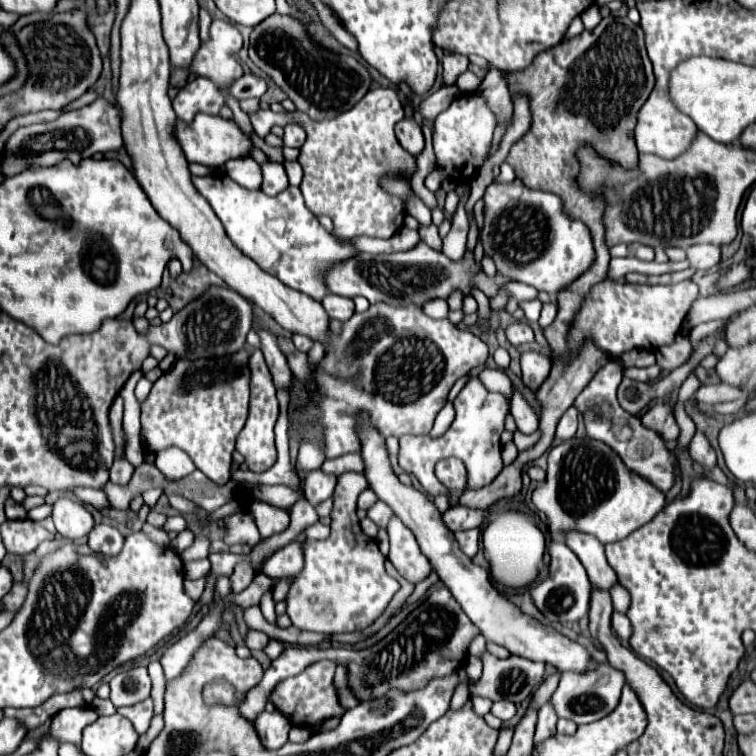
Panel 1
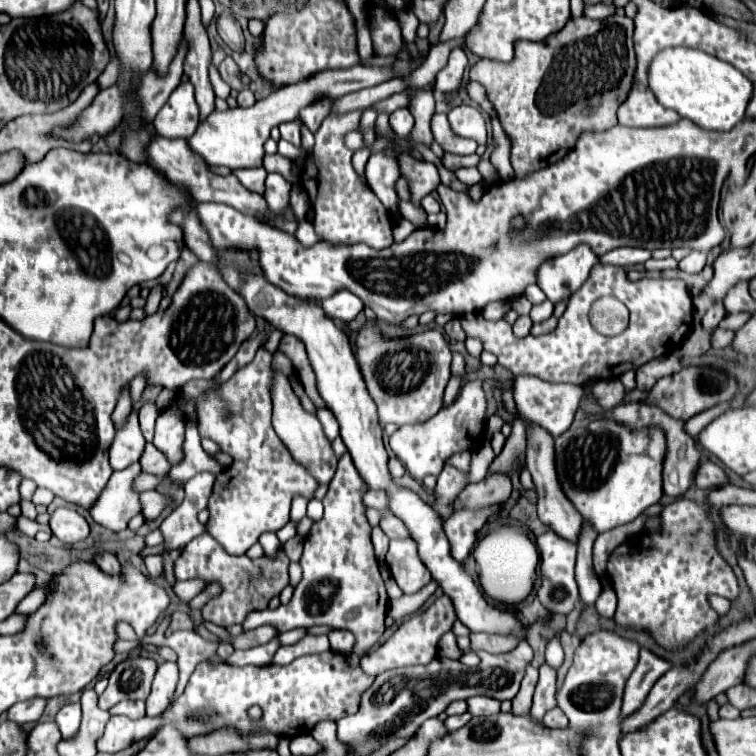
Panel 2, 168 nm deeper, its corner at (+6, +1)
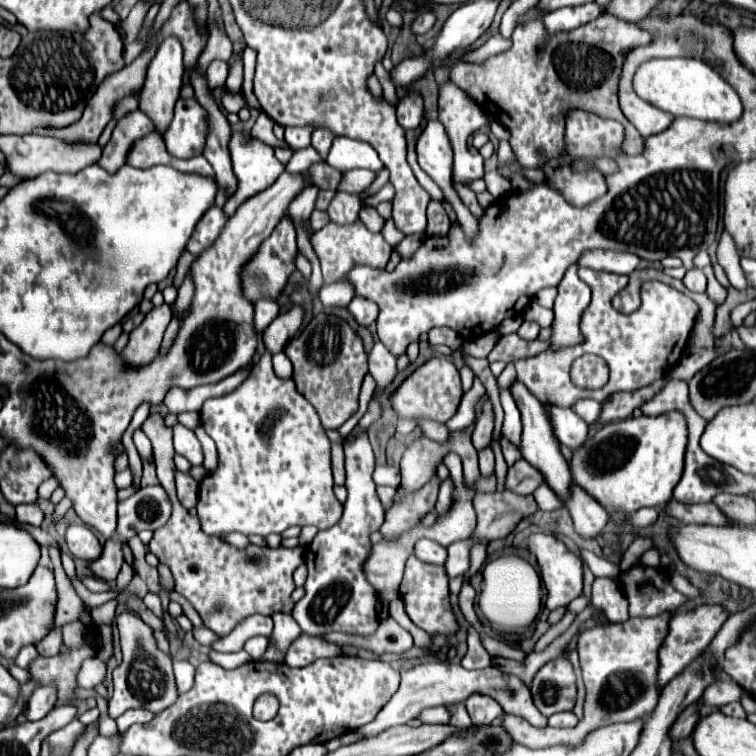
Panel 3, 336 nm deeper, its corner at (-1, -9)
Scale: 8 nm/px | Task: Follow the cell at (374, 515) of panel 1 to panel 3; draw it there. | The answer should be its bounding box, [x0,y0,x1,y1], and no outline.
[415,538,447,564]

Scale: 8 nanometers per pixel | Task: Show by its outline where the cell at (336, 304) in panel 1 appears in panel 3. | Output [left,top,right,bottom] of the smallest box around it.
[347,298,377,326]

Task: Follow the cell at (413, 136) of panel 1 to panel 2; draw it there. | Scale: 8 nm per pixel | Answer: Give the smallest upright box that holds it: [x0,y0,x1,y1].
[390,108,414,138]

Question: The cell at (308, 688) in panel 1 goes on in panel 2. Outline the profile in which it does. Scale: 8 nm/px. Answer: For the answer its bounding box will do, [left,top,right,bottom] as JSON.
[96,650,374,754]

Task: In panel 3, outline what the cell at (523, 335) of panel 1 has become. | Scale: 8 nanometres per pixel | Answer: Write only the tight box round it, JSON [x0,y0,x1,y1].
[517,320,541,340]

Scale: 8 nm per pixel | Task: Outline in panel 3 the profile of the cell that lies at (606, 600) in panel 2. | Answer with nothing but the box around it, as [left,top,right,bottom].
[593,578,629,622]

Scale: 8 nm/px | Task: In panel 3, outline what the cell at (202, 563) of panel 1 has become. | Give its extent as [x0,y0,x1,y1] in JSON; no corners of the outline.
[141,414,303,636]

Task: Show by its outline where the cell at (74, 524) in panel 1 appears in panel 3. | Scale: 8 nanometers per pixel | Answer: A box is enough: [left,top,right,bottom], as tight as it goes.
[65,524,103,560]

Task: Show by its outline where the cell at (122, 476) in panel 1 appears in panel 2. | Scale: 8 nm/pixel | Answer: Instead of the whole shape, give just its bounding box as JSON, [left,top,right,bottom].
[110,412,146,470]

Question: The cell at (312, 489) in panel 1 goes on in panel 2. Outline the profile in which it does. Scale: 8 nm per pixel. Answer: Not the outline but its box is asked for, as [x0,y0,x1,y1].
[272,372,338,484]

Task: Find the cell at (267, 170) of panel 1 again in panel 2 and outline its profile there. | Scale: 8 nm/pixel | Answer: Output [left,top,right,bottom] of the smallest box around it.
[264,174,292,216]

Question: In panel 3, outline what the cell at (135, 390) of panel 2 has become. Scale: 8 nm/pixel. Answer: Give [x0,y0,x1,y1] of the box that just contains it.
[133,428,154,461]

